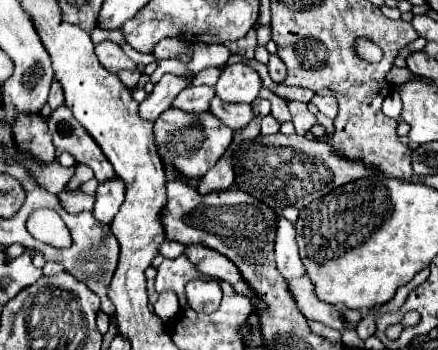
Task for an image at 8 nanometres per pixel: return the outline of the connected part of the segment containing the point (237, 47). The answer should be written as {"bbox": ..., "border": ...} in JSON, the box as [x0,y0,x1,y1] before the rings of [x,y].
{"bbox":[224,29,256,59],"border":[[[256,29],[248,31],[246,37],[242,37],[240,41],[234,41],[234,43],[224,43],[226,47],[232,49],[234,55],[244,55],[248,59],[254,57],[254,49],[256,49]]]}

